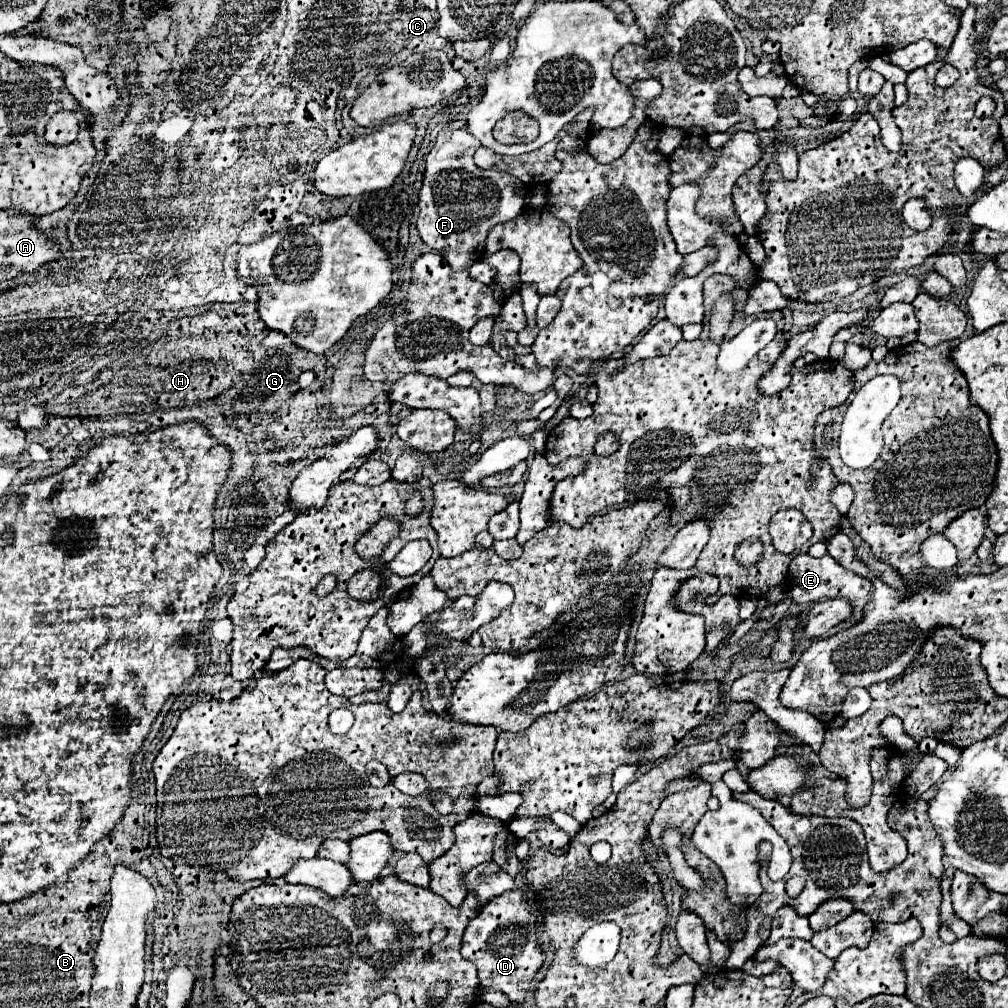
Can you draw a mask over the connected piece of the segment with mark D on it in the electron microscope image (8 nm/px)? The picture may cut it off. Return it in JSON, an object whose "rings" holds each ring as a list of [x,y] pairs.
{"rings":[[[520,887],[494,897],[482,907],[480,915],[468,923],[462,937],[462,957],[476,965],[480,987],[500,989],[512,1003],[526,1001],[532,979],[546,961],[546,955],[538,941],[542,915],[538,907],[534,907],[530,895],[532,893],[528,887]]]}

